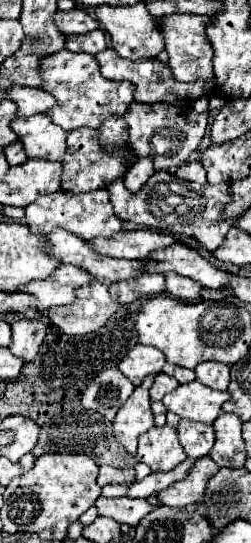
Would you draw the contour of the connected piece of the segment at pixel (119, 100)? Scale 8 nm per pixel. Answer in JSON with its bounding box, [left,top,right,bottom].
[40,50,134,130]

